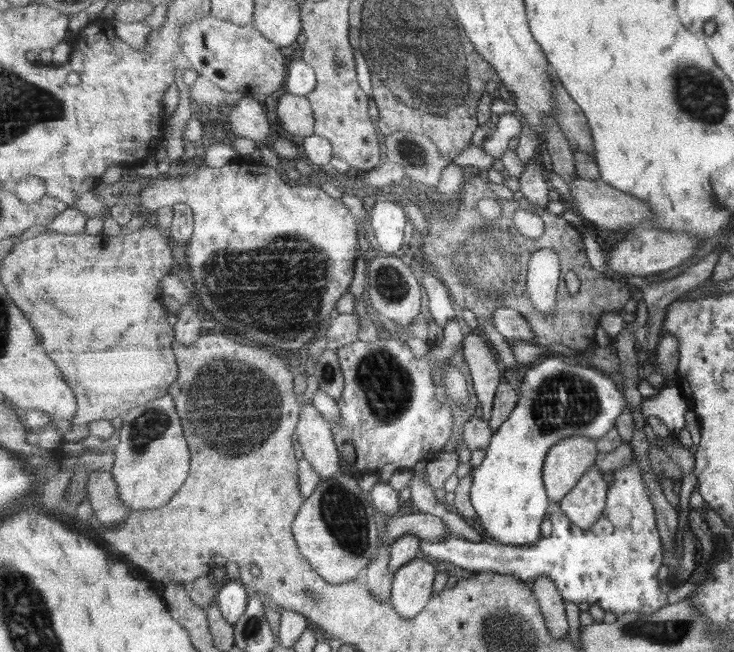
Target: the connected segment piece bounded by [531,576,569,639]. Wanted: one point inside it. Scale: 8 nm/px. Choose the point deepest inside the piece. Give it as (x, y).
(549, 598)

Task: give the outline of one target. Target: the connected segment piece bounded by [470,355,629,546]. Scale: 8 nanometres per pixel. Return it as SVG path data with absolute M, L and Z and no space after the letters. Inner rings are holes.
M545 355L541 361L529 365L520 387L520 399L510 417L493 433L486 456L481 464L470 472L474 483L471 489L472 503L478 512L478 522L487 536L508 545L530 545L541 536L541 524L549 510L548 492L544 483L544 465L547 453L560 440L570 436L588 436L594 440L603 438L615 428L617 418L629 406L627 397L617 390L617 384L601 374L600 369L580 364L560 355Z

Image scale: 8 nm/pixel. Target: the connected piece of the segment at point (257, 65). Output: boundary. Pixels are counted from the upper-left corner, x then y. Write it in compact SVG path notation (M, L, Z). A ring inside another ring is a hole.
M211 15L199 20L192 20L182 28L180 38L183 52L187 55L193 68L200 74L209 77L219 88L229 92L240 92L244 96L263 97L273 94L286 82L289 60L279 52L281 48L268 38L265 38L257 28L256 23L239 26L231 21Z

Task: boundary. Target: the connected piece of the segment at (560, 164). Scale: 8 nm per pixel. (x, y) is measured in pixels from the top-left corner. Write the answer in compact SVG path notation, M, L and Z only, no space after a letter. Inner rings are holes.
M550 116L543 117L546 130L546 148L552 161L554 172L565 182L574 182L578 176L574 150L567 140L558 121Z

